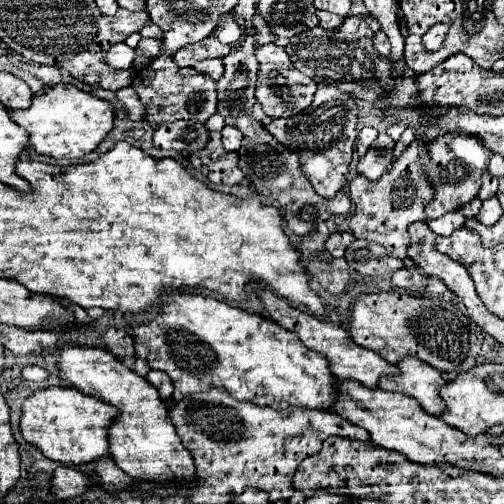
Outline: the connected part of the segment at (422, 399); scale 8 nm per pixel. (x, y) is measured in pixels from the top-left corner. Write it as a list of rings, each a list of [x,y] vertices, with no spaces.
[[[406,357],[400,365],[400,375],[388,375],[380,379],[380,389],[390,392],[404,393],[414,397],[420,407],[430,415],[442,415],[446,409],[444,399],[440,397],[440,389],[446,385],[446,379],[438,369],[418,361],[416,357]]]

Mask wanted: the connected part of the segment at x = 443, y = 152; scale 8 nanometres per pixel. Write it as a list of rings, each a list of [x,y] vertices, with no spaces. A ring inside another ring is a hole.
[[[450,131],[440,135],[436,141],[428,143],[428,153],[430,153],[430,169],[428,177],[436,189],[436,199],[426,207],[426,217],[436,219],[442,217],[448,211],[460,209],[464,203],[472,201],[478,191],[480,191],[480,177],[482,173],[488,171],[488,161],[492,157],[492,151],[482,145],[482,141],[474,135]],[[440,179],[440,185],[438,185]]]

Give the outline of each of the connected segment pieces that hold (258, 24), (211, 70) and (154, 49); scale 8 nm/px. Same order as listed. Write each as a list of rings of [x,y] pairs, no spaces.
[[[256,13],[252,17],[252,27],[256,33],[256,45],[266,45],[266,43],[274,43],[274,35],[270,25],[264,21],[264,17],[260,13]]]
[[[210,59],[210,61],[200,61],[194,69],[198,69],[200,73],[206,73],[214,81],[218,81],[222,77],[222,73],[224,73],[224,63],[222,63],[222,59]]]
[[[142,39],[140,43],[138,43],[138,47],[136,47],[136,53],[140,55],[140,57],[158,57],[158,53],[160,53],[160,41],[158,39]]]

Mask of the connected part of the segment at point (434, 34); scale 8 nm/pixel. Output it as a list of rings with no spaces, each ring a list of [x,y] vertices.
[[[434,25],[434,27],[430,29],[430,33],[426,33],[426,47],[428,47],[430,51],[440,49],[444,37],[446,37],[446,25]]]

